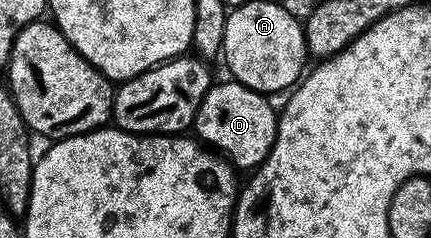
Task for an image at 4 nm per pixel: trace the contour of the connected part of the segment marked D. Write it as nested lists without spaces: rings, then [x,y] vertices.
[[[233,80],[225,81],[219,86],[218,83],[211,85],[196,112],[192,130],[207,147],[225,158],[231,167],[250,172],[270,155],[278,131],[279,115],[270,107],[271,99],[267,95]]]

